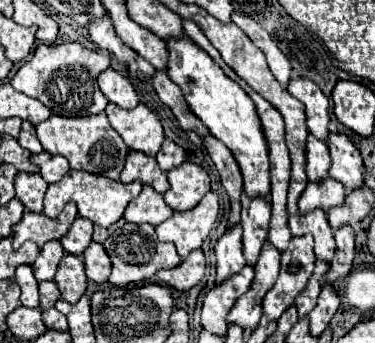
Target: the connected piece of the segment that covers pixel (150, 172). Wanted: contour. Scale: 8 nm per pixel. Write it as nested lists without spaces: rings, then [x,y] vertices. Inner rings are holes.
[[[130,152],[124,164],[124,170],[120,174],[120,182],[132,182],[132,180],[140,180],[142,184],[152,186],[156,192],[164,194],[168,190],[168,180],[166,180],[166,172],[160,170],[158,162],[152,156],[144,156],[142,152]]]

